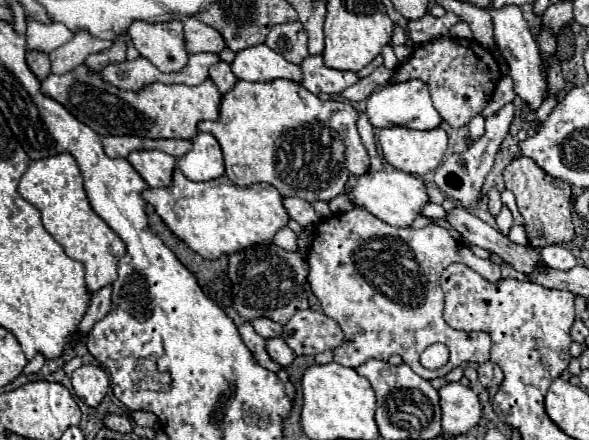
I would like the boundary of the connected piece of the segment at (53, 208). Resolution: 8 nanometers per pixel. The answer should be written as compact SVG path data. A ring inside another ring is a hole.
M58 154L52 158L30 162L26 174L18 184L18 192L40 210L44 228L66 250L66 254L84 264L86 288L90 294L98 292L104 286L110 286L116 280L116 268L120 258L126 254L126 244L90 208L82 186L82 174L70 154Z

